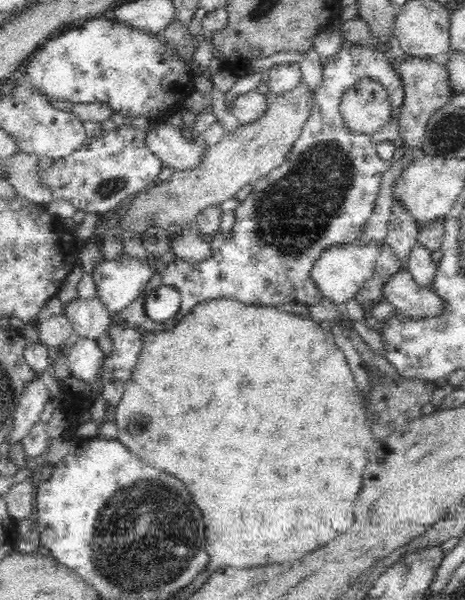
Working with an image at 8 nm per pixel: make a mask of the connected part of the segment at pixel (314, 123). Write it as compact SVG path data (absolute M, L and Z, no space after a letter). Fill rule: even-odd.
M345 41L341 49L333 57L329 57L323 67L322 81L316 87L315 107L311 111L311 117L305 123L301 137L294 142L293 148L282 162L282 166L273 169L271 173L259 178L253 184L251 193L234 211L236 220L229 233L229 239L225 240L224 244L214 250L213 255L203 262L188 262L183 258L176 257L168 265L162 264L159 273L145 287L144 295L137 297L132 304L129 304L129 307L119 313L110 314L107 334L112 339L113 345L111 352L102 363L101 375L97 377L99 381L91 381L89 391L85 391L83 394L73 393L73 391L63 392L66 396L64 412L68 421L68 431L75 434L80 425L91 421L91 405L97 397L102 397L105 385L112 384L113 381L124 384L131 379L137 358L142 350L143 335L147 331L173 329L181 321L181 318L189 315L193 308L201 302L217 298L233 298L246 304L262 306L287 305L291 301L305 306L311 305L311 307L319 305L323 295L312 277L316 261L326 249L351 243L363 235L363 229L375 211L375 201L377 201L382 177L394 162L403 159L403 149L406 144L400 135L399 127L399 115L403 111L403 101L405 101L404 83L395 63L387 60L385 52L373 46L353 45ZM363 76L377 78L381 84L385 85L391 98L391 106L393 106L389 125L385 125L382 131L373 136L349 132L340 114L341 96L346 89L355 85L357 80ZM387 141L395 146L395 153L393 159L383 161L376 149L378 145ZM163 285L174 287L180 293L180 308L171 319L158 322L146 314L145 301L148 292L155 291L157 287Z

